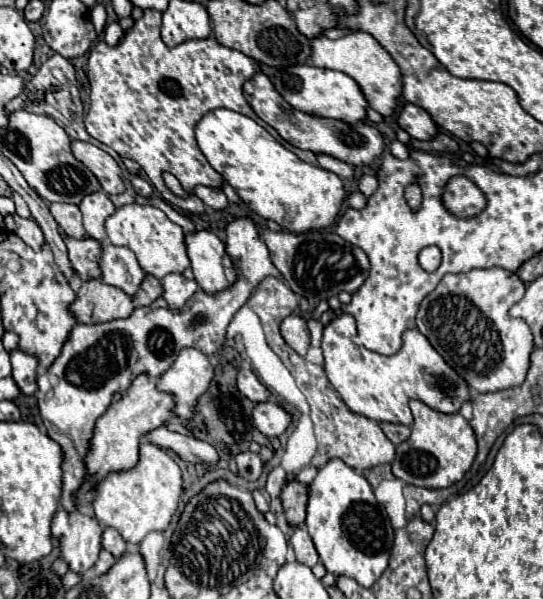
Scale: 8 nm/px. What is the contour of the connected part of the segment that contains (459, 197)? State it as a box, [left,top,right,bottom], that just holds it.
[442,175,486,219]

